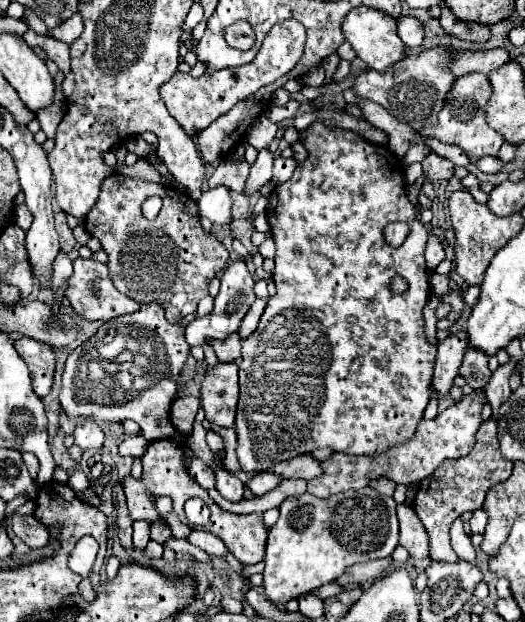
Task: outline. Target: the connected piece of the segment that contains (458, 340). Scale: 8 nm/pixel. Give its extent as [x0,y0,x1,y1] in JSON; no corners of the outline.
[433,332,467,398]

